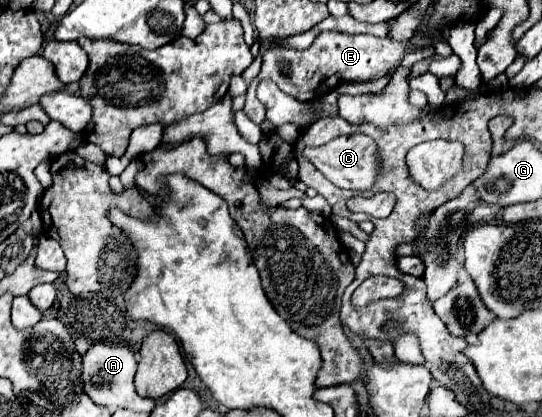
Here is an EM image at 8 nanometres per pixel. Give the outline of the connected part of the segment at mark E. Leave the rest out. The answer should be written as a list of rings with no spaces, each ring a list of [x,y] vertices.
[[[323,32],[307,50],[269,50],[263,56],[261,72],[259,76],[249,84],[247,88],[247,102],[245,102],[245,114],[251,122],[261,124],[263,120],[263,104],[257,100],[255,90],[261,80],[273,80],[279,90],[285,94],[297,98],[299,102],[317,100],[317,92],[325,88],[325,80],[335,76],[337,80],[359,80],[359,82],[371,82],[387,76],[405,54],[413,54],[421,48],[413,46],[409,42],[397,42],[391,38],[375,38],[375,36],[349,36],[349,34],[337,34],[337,32]]]

